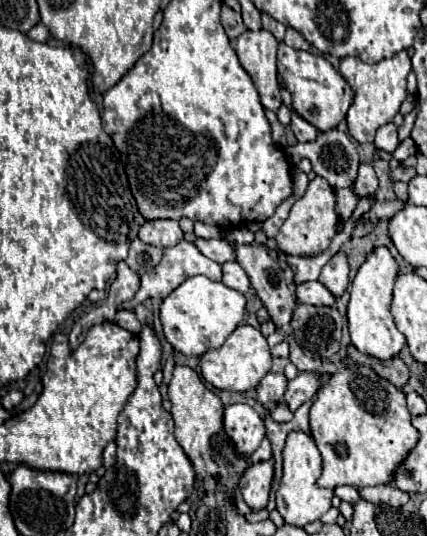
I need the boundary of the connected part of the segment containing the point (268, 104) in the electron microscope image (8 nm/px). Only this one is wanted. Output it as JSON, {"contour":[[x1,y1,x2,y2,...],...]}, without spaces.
{"contour":[[244,31,236,39,238,59,252,77,262,105,270,111,278,111,282,105,276,83,276,49,278,41,268,31]]}

